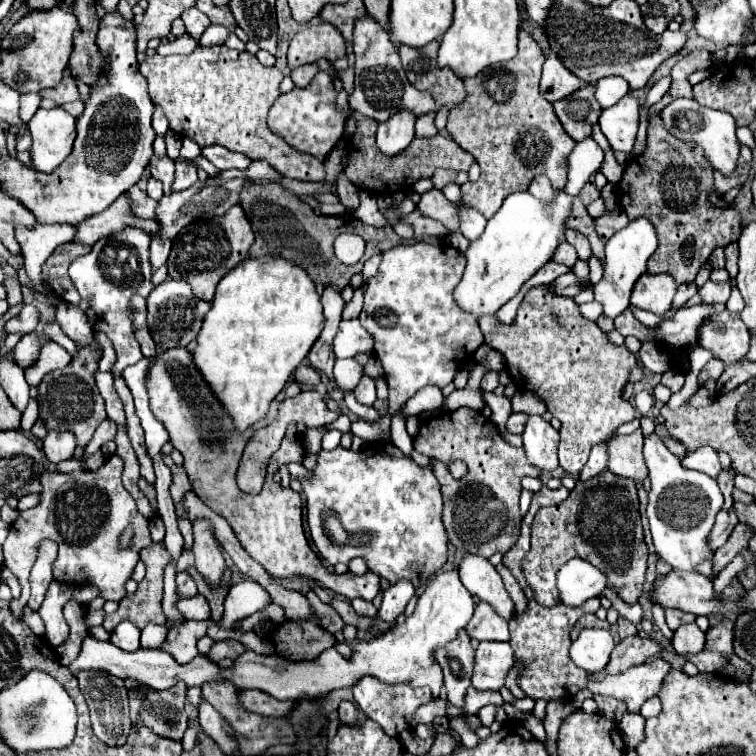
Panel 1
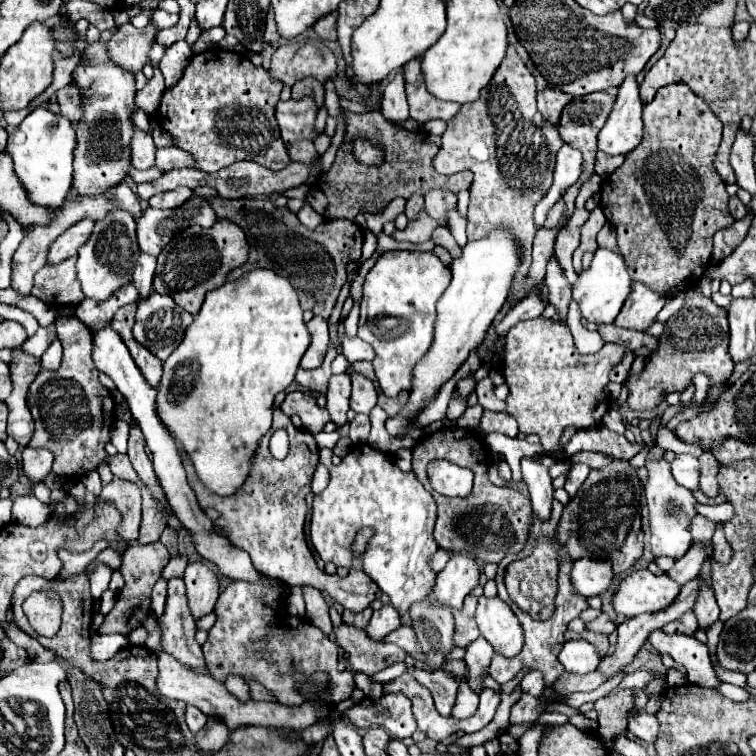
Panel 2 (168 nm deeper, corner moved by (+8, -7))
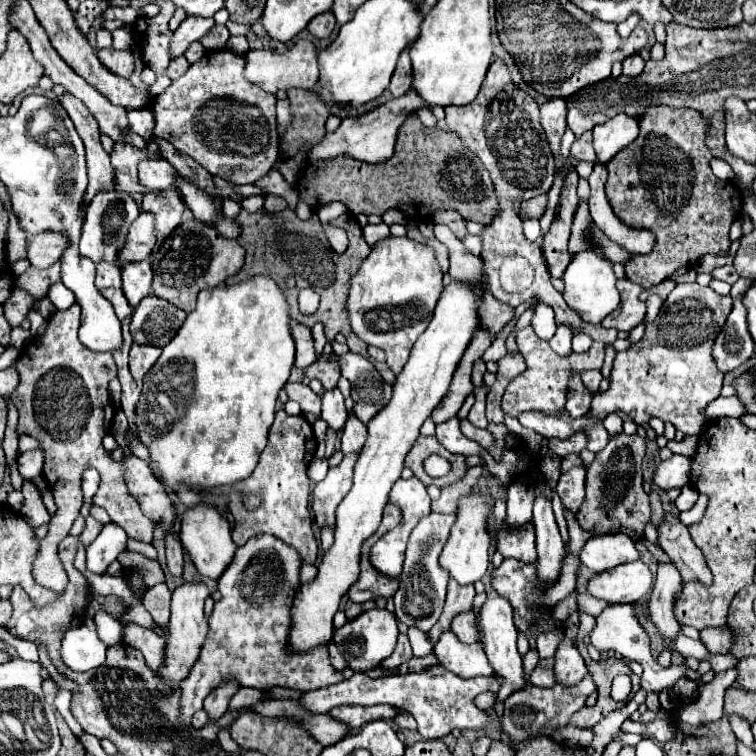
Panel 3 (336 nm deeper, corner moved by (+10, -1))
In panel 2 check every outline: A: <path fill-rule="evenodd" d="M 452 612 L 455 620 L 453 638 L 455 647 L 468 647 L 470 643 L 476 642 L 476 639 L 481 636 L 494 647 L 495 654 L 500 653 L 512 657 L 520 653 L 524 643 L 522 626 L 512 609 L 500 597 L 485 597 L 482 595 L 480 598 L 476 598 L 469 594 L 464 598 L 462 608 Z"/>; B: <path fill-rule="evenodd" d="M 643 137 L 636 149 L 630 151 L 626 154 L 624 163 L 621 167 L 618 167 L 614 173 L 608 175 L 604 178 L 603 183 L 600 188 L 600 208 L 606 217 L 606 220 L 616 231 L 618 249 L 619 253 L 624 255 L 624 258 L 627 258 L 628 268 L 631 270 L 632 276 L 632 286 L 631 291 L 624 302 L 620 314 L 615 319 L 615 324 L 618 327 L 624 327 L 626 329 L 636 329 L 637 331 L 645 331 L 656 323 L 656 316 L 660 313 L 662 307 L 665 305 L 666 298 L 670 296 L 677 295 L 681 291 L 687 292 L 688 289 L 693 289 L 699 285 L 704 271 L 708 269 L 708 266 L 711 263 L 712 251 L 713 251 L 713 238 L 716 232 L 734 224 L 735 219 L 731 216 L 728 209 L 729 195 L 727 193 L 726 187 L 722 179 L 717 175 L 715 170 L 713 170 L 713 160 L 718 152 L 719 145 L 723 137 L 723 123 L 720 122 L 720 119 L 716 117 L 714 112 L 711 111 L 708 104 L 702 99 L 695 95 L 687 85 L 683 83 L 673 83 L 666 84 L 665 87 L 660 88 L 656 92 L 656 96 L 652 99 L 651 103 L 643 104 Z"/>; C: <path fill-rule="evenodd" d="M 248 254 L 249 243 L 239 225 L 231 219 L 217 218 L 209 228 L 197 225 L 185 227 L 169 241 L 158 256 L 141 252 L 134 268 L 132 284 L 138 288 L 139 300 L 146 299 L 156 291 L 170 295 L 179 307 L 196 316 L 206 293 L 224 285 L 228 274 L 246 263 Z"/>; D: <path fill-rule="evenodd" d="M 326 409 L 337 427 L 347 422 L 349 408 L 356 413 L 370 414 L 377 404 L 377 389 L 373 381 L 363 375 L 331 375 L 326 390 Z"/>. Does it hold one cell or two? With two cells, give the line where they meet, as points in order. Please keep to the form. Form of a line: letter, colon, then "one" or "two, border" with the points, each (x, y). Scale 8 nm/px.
A: two, border (478, 598), (474, 619), (481, 635)
B: two, border (633, 282), (636, 280), (643, 282), (665, 298)
C: two, border (157, 256), (152, 278), (153, 290)
D: two, border (351, 376), (350, 392), (349, 407)

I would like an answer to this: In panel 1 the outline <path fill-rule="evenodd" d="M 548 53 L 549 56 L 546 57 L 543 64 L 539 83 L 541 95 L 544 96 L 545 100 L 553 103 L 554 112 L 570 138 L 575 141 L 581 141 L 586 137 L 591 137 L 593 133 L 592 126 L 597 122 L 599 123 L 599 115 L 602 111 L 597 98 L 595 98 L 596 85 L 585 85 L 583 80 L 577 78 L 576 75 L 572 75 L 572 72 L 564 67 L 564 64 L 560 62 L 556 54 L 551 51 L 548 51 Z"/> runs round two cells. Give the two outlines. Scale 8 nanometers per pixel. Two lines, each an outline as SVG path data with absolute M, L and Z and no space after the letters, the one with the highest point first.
M551 51L548 53L549 56L546 57L541 72L539 90L545 100L554 103L583 88L585 82L576 75L572 75L572 72L564 67L556 54Z
M584 85L577 92L553 103L554 112L566 133L575 141L592 136L594 124L602 111L595 98L596 85Z

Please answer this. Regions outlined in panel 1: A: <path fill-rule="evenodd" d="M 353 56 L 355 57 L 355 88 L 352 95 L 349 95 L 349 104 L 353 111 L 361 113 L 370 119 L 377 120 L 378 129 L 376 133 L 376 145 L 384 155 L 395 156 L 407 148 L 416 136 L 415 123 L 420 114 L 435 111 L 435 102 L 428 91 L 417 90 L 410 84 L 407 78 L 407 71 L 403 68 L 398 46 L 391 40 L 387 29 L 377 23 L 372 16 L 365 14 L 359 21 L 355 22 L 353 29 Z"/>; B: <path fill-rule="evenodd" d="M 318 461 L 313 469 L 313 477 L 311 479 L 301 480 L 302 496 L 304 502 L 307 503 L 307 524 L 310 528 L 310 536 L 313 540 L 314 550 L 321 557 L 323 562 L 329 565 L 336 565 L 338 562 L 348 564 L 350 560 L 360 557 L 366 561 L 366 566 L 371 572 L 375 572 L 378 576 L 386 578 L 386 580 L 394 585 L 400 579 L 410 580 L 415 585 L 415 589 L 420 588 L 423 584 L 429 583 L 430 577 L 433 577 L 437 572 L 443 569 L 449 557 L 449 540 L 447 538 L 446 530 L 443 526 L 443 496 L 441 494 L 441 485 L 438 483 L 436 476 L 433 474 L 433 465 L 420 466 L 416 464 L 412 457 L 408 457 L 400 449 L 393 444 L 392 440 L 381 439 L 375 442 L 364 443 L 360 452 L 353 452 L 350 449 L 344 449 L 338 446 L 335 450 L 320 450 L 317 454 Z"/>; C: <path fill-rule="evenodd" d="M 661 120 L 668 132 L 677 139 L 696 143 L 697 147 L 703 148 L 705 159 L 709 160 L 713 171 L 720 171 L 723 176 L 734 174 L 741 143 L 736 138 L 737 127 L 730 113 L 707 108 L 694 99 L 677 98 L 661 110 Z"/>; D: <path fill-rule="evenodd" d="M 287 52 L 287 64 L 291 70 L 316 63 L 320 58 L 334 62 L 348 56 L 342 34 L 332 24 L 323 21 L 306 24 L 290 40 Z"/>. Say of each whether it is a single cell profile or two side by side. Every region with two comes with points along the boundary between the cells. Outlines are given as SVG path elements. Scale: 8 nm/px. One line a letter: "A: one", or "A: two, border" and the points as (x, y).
A: two, border (417, 116), (408, 109), (397, 110), (379, 123)
B: one
C: one
D: one

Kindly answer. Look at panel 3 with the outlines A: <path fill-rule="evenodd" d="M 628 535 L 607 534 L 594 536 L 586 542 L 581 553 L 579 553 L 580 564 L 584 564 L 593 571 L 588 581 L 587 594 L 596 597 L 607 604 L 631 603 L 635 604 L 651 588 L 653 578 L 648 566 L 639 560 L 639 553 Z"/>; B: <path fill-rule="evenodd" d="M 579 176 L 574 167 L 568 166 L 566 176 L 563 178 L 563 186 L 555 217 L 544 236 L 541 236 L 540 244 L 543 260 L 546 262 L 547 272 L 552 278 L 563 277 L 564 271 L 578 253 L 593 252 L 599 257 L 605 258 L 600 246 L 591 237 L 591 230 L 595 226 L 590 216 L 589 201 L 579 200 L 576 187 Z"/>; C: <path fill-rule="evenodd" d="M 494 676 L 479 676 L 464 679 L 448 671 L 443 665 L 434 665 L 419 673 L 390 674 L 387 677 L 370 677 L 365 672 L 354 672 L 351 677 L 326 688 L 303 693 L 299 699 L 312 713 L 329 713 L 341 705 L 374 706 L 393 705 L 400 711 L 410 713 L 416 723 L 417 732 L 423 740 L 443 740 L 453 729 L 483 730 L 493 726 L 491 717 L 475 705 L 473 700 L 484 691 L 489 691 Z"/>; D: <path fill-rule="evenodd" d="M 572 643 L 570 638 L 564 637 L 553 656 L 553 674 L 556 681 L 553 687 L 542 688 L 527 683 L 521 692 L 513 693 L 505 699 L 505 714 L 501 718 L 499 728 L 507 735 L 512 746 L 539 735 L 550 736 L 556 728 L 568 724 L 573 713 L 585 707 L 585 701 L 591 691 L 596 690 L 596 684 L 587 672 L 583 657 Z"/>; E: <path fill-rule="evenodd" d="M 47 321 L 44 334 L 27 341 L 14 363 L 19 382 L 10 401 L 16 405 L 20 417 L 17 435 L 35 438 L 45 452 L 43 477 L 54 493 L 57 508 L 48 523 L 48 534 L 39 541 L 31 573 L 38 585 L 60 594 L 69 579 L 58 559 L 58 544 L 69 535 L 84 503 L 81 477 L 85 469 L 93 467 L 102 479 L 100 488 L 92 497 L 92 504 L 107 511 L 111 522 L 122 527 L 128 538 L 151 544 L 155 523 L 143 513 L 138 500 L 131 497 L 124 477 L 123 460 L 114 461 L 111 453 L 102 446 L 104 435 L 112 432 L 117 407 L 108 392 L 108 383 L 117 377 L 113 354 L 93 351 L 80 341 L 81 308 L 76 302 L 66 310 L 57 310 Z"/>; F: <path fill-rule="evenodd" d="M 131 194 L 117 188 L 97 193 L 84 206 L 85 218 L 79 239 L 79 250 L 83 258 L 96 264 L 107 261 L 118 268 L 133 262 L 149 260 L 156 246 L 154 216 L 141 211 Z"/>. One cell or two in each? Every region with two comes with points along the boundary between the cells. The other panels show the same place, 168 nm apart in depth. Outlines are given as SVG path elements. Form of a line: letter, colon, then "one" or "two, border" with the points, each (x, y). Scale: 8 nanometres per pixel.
A: two, border (639, 560), (622, 562), (612, 568), (593, 573)
B: two, border (579, 200), (573, 213), (567, 245), (567, 251), (572, 257)
C: one
D: two, border (588, 673), (570, 687), (564, 687), (559, 683), (556, 684)
E: one
F: two, border (141, 211), (128, 226), (125, 238), (117, 250), (117, 264)

